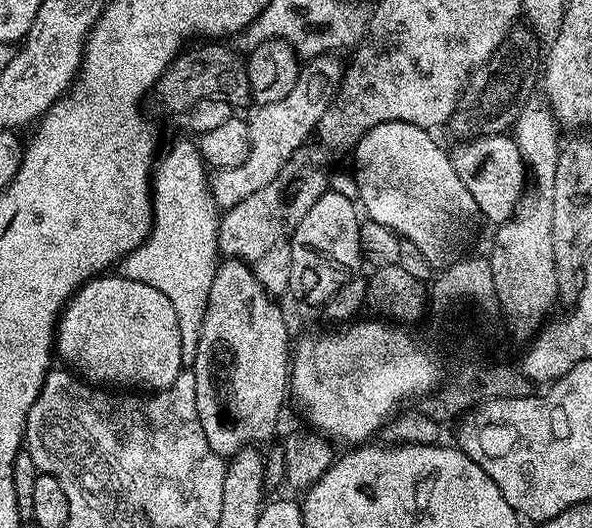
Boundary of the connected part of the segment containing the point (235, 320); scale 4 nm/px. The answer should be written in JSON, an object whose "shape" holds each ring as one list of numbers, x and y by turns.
{"shape":[[224,259,217,264,216,274,214,275,214,283,210,283,210,299,208,300,208,306,206,307,206,315,202,315,202,331,200,332,200,338,198,339,198,347,196,348,196,354,194,359,190,363,190,372,194,379,194,391,196,392,196,410,198,411,198,419,202,423,202,431,206,431,206,443,210,443,210,447,218,456,225,459,231,458,233,453,237,453,240,449,251,446,253,443,260,443,256,441,268,441,276,433,276,420,280,417,280,408,284,405,284,396,287,398,290,393,290,337,288,341,288,325,284,322,284,313,275,305,277,303,267,290,264,289,262,283,258,281,253,273,253,266,246,261,238,261,235,259]]}

